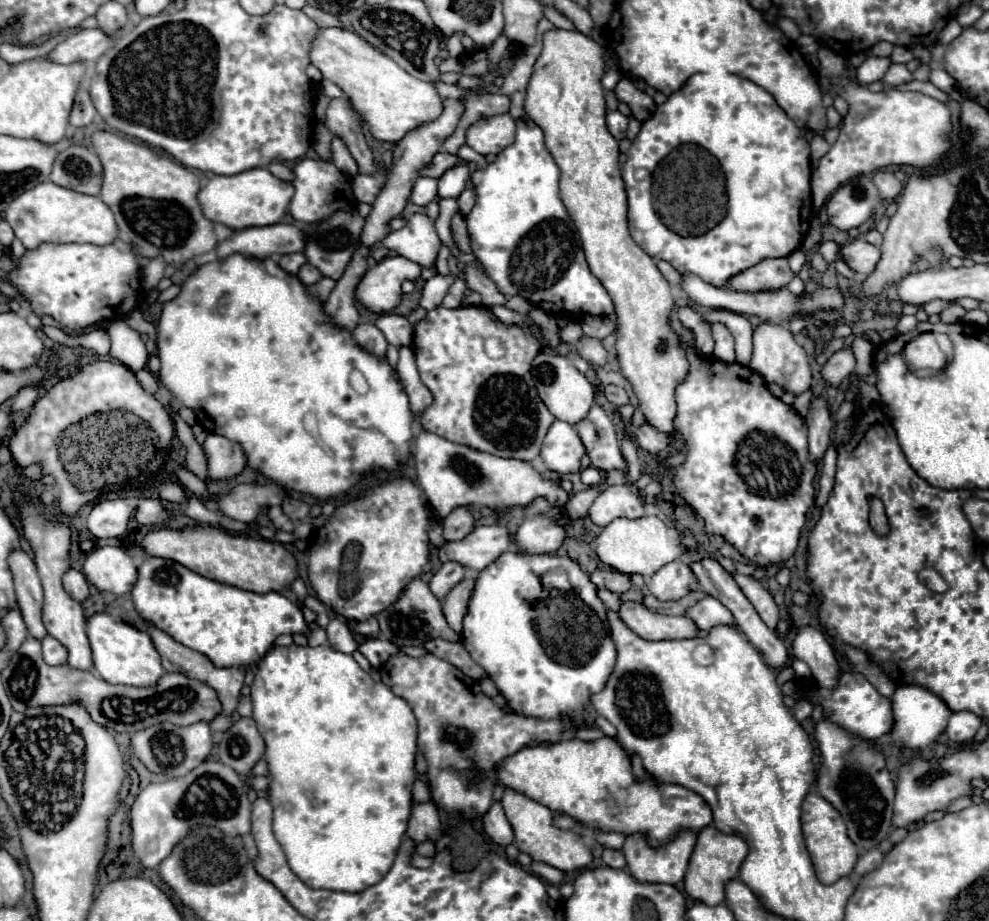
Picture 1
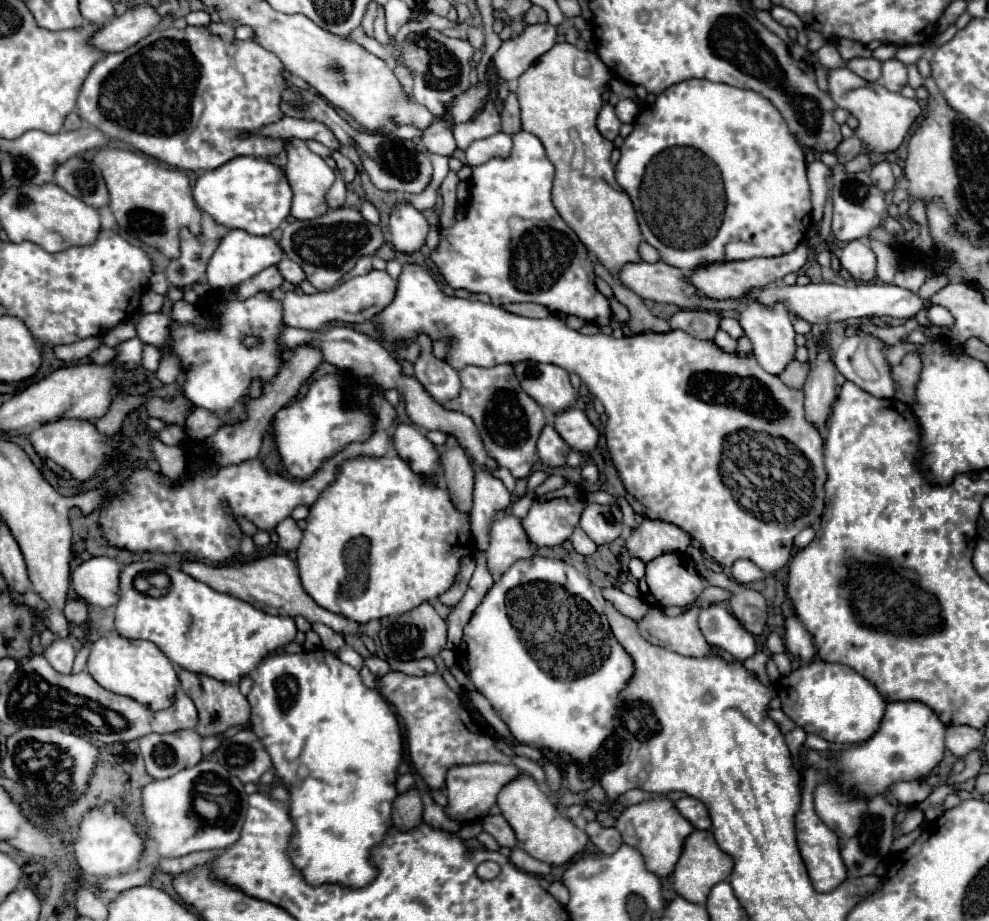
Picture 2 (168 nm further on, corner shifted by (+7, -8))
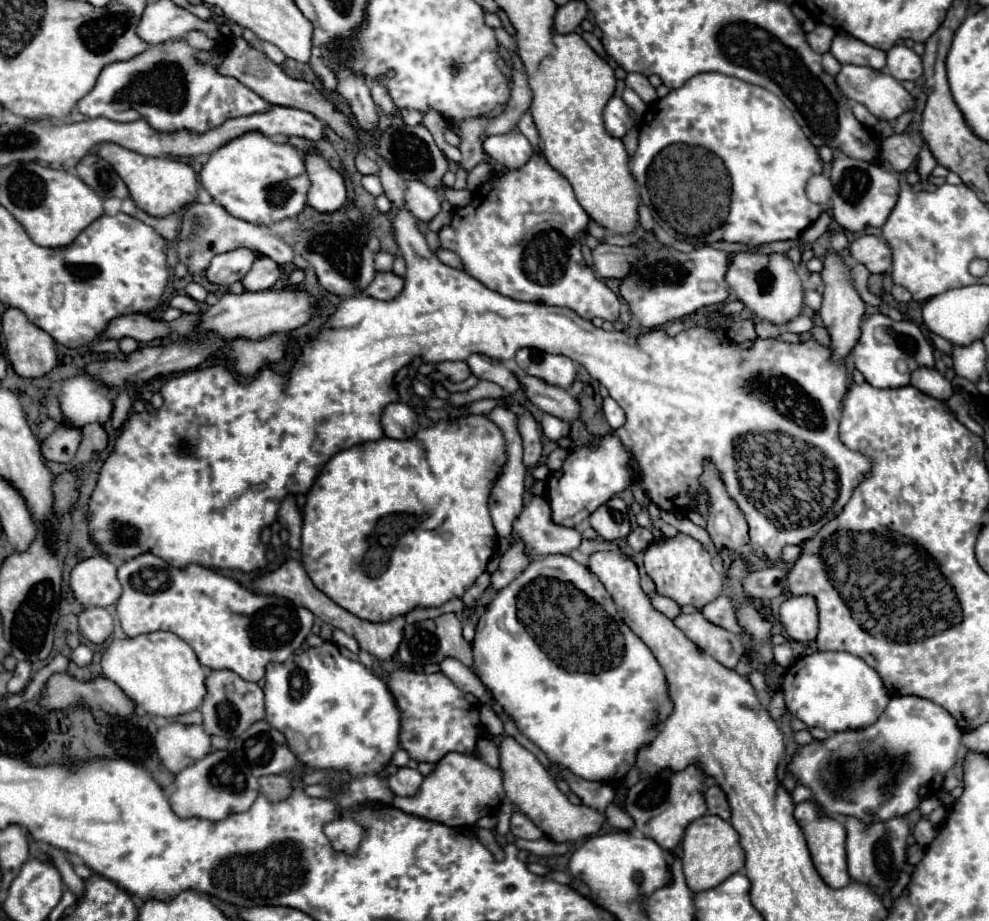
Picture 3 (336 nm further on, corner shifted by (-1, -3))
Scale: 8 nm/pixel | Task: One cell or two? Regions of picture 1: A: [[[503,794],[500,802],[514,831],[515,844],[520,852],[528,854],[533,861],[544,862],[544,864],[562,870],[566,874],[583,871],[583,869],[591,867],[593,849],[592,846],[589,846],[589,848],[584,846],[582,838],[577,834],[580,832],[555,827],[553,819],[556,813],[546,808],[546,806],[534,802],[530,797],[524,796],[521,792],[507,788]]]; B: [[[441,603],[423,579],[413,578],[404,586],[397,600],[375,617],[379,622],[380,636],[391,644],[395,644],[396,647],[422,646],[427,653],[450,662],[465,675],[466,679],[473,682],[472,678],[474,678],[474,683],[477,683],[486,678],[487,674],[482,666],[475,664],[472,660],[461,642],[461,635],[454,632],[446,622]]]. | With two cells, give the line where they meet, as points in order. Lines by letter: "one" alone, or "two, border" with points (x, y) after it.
A: one
B: two, border (460, 641), (450, 641), (436, 637), (421, 645)

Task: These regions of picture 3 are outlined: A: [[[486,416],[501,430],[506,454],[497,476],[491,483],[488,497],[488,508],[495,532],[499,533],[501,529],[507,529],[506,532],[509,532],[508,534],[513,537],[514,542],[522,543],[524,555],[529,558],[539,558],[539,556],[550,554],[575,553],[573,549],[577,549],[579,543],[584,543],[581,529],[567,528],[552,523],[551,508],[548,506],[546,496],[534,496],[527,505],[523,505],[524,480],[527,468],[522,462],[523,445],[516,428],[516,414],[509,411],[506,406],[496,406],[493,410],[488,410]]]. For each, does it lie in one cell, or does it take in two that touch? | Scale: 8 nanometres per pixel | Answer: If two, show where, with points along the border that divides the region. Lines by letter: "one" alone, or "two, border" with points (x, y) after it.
A: two, border (523, 505), (519, 514), (512, 521), (511, 529), (508, 531)

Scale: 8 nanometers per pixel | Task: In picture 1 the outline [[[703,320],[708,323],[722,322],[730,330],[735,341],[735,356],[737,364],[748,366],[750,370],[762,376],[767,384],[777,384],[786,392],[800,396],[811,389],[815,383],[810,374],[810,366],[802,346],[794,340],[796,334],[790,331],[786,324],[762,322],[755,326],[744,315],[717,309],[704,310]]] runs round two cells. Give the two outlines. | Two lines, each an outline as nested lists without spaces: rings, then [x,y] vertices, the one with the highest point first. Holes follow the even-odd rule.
[[[717,309],[704,310],[703,320],[708,323],[722,322],[730,330],[735,341],[737,364],[747,366],[753,353],[755,324],[744,315]]]
[[[760,323],[758,326],[755,326],[753,353],[747,366],[750,370],[760,374],[767,384],[773,382],[784,391],[790,392],[797,397],[803,392],[810,390],[815,380],[812,380],[810,366],[808,366],[808,360],[806,360],[806,354],[802,350],[802,346],[794,338],[797,338],[796,334],[793,334],[784,323]]]

